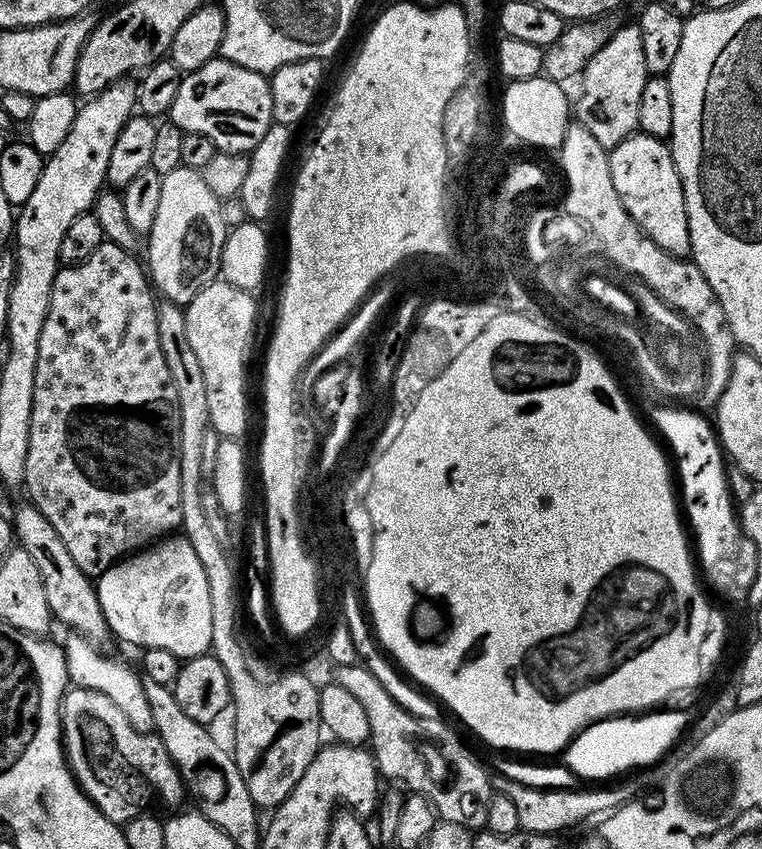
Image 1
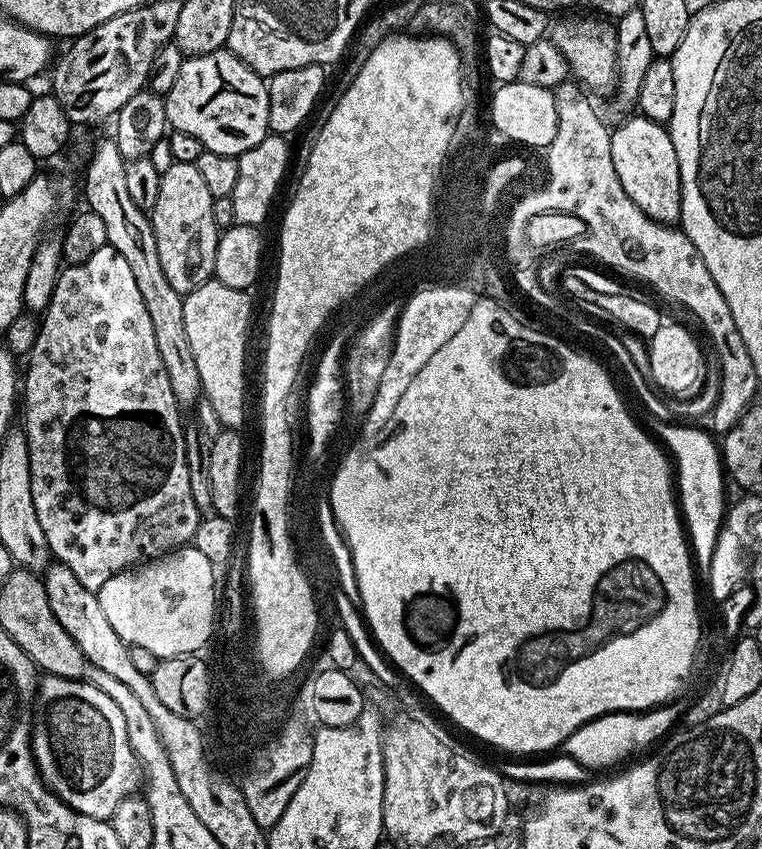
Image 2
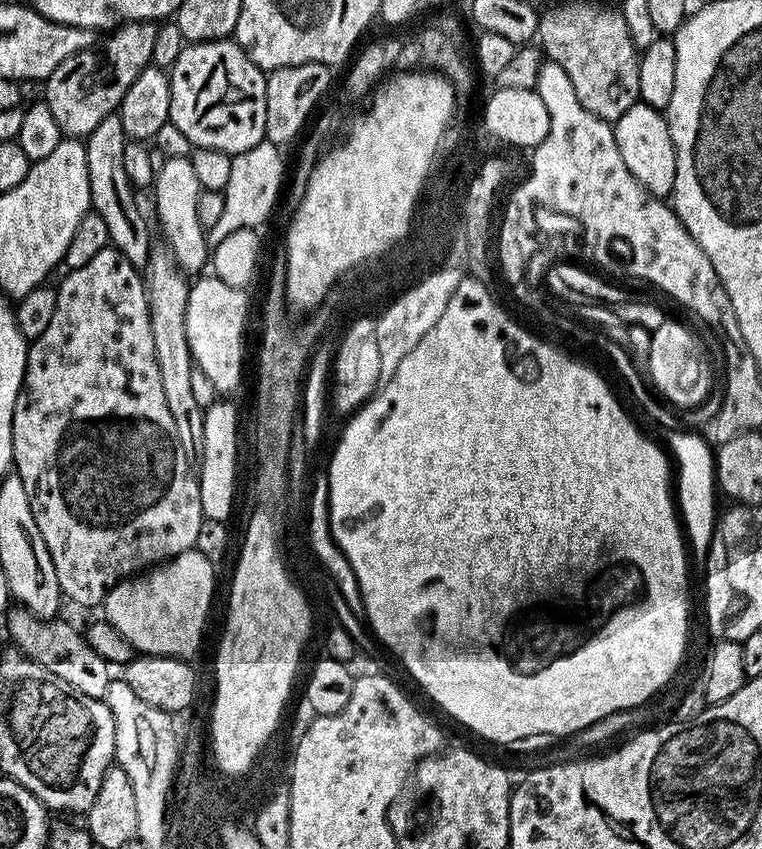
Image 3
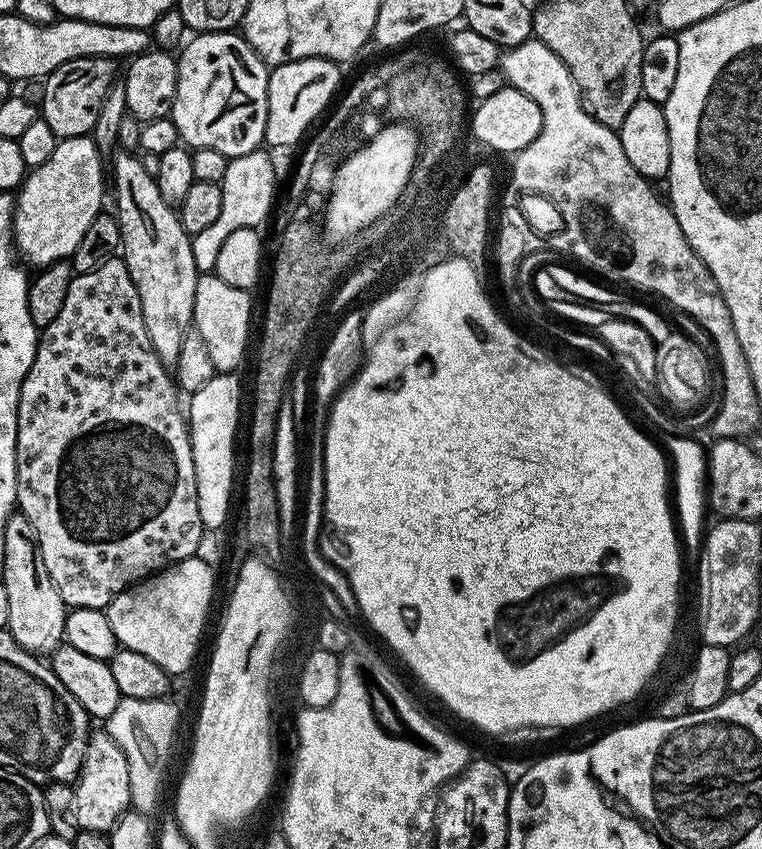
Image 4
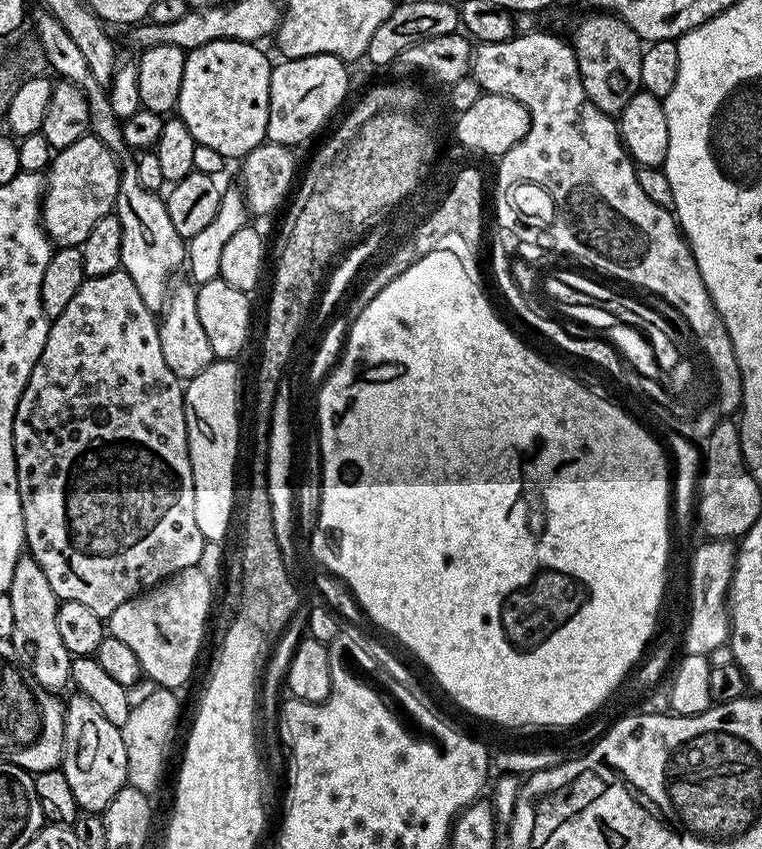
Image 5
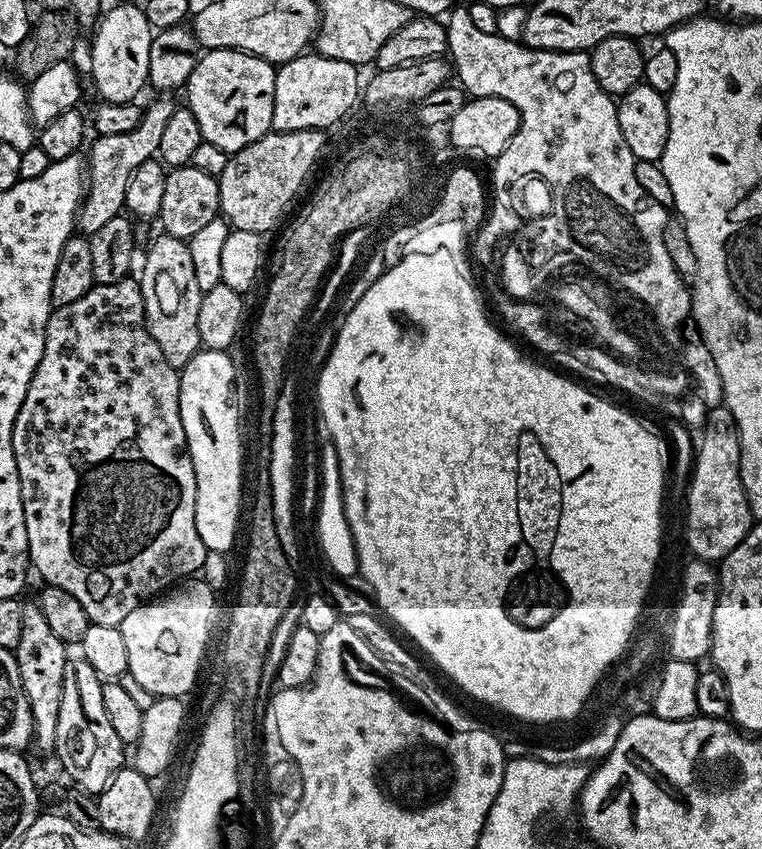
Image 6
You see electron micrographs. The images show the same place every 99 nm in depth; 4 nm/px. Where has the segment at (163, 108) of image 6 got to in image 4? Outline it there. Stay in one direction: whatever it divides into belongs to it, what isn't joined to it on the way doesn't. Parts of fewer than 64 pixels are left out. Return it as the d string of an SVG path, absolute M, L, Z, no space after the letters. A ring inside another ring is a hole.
M91 135L75 136L60 140L54 154L25 175L14 196L12 239L17 253L29 265L36 264L41 269L59 260L68 260L78 250L82 234L90 230L90 222L105 207L106 164L100 159L102 153Z

